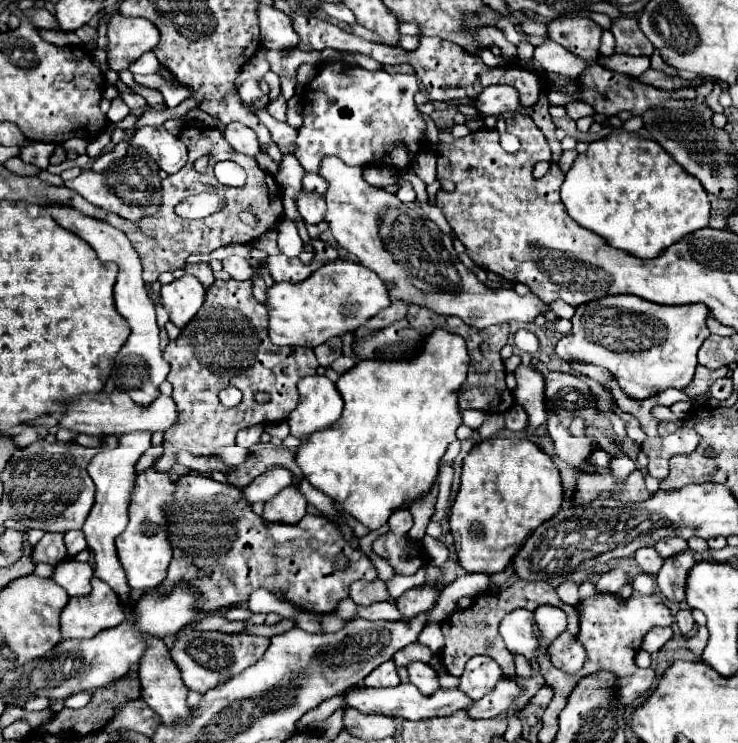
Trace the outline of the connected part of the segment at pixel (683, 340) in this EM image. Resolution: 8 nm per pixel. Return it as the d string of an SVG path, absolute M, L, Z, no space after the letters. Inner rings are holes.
M606 296L604 300L596 300L592 304L582 304L580 308L576 308L576 314L572 318L572 336L562 338L554 352L564 360L564 362L578 362L578 364L598 364L608 368L620 388L638 398L644 400L648 396L652 396L654 392L662 392L668 388L676 388L676 390L684 390L696 372L698 360L696 354L702 346L702 342L710 336L710 330L706 326L708 320L708 308L704 304L684 304L684 306L660 306L654 302L648 302L644 298L638 296ZM600 308L618 308L622 312L630 312L630 318L594 318L594 312Z

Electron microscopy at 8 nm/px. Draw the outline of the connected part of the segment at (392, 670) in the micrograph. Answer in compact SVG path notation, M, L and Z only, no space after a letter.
M384 662L380 664L380 668L376 668L376 672L370 672L368 678L364 678L364 684L368 686L376 686L376 688L382 688L382 686L396 686L400 684L400 678L396 674L396 666L394 662Z

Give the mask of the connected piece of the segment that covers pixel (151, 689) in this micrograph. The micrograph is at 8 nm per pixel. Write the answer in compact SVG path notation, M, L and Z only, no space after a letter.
M148 636L144 642L146 642L146 650L144 650L144 656L140 658L140 670L138 670L140 682L142 682L142 698L144 698L144 702L160 716L160 720L164 724L172 724L176 718L190 716L192 710L186 706L188 688L182 682L180 670L172 662L166 644L156 636Z

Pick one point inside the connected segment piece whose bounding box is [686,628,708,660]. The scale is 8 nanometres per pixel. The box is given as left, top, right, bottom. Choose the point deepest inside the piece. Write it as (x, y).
(697, 643)

